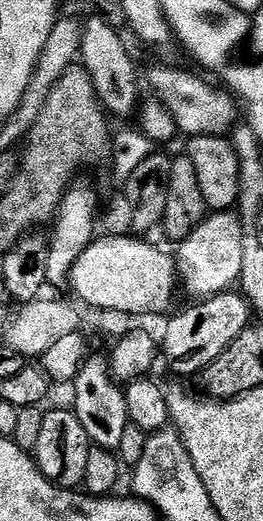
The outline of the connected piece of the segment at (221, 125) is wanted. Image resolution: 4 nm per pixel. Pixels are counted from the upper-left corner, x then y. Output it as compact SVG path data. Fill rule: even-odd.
M153 67L149 71L149 87L157 94L154 96L171 113L171 117L177 123L177 130L182 136L224 136L232 132L238 122L238 100L225 91L216 91L207 80L200 79L189 71L180 71L177 67Z

